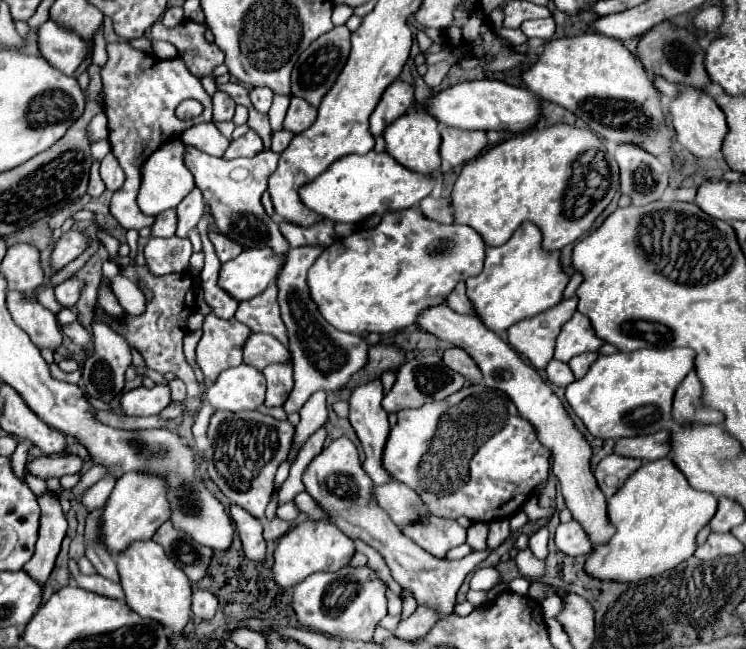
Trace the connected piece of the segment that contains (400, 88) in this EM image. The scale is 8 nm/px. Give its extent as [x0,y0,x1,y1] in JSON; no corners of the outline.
[371,80,415,136]

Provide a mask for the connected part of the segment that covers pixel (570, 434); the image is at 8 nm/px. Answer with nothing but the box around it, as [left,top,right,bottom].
[417,304,613,546]

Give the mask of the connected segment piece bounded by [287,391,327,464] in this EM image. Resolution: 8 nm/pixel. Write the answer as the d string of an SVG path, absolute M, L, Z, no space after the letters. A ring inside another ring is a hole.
M317 391L307 402L305 406L299 410L301 414L301 422L297 424L297 432L295 432L295 438L293 438L293 446L291 446L291 452L289 452L289 462L293 464L303 442L307 442L307 438L311 434L315 434L325 422L327 422L327 404L326 404L327 392Z

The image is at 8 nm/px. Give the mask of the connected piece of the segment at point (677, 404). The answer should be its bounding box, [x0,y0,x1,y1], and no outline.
[673,370,723,424]

